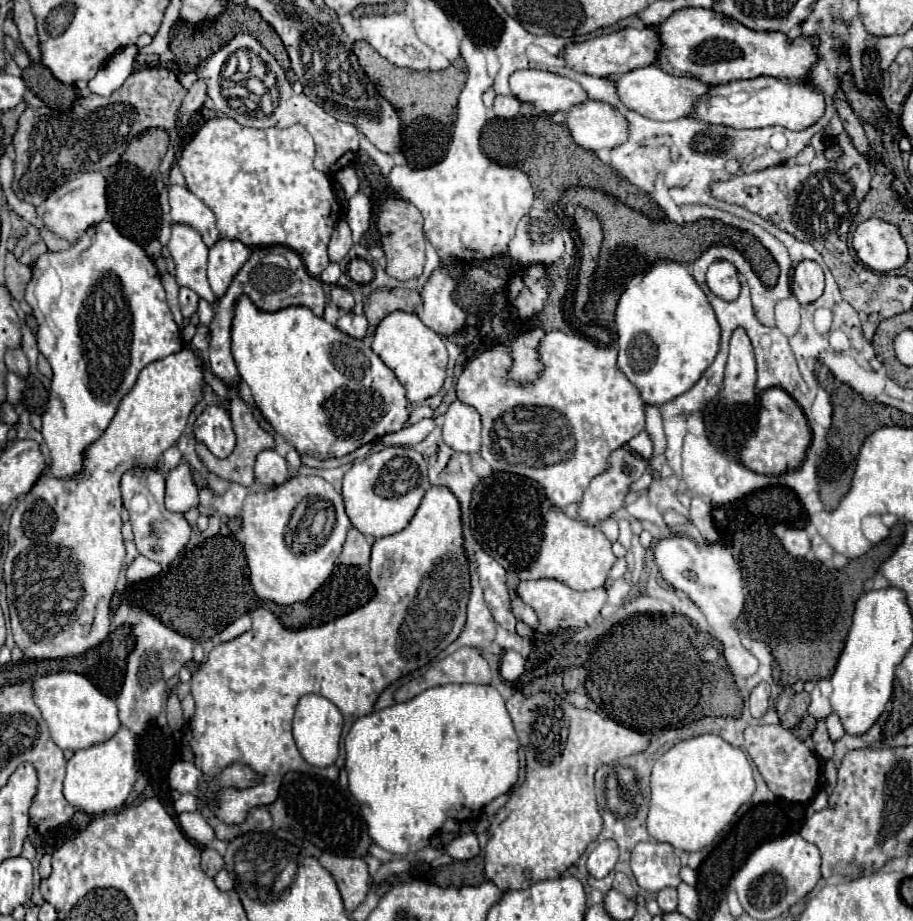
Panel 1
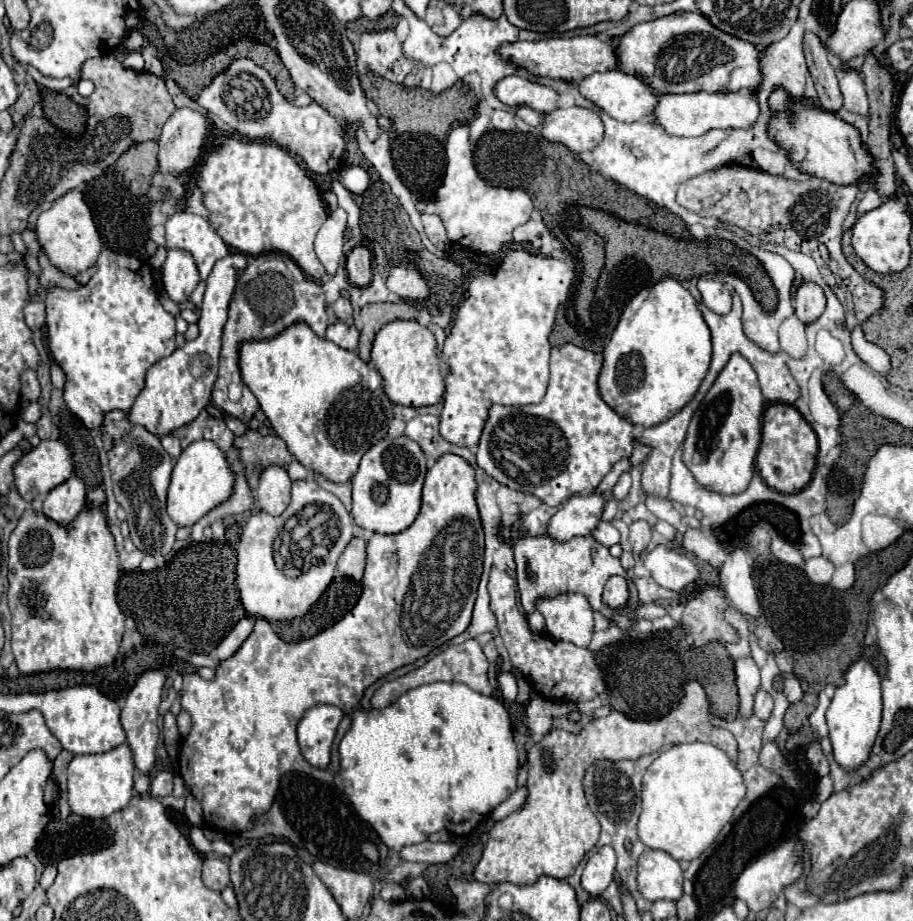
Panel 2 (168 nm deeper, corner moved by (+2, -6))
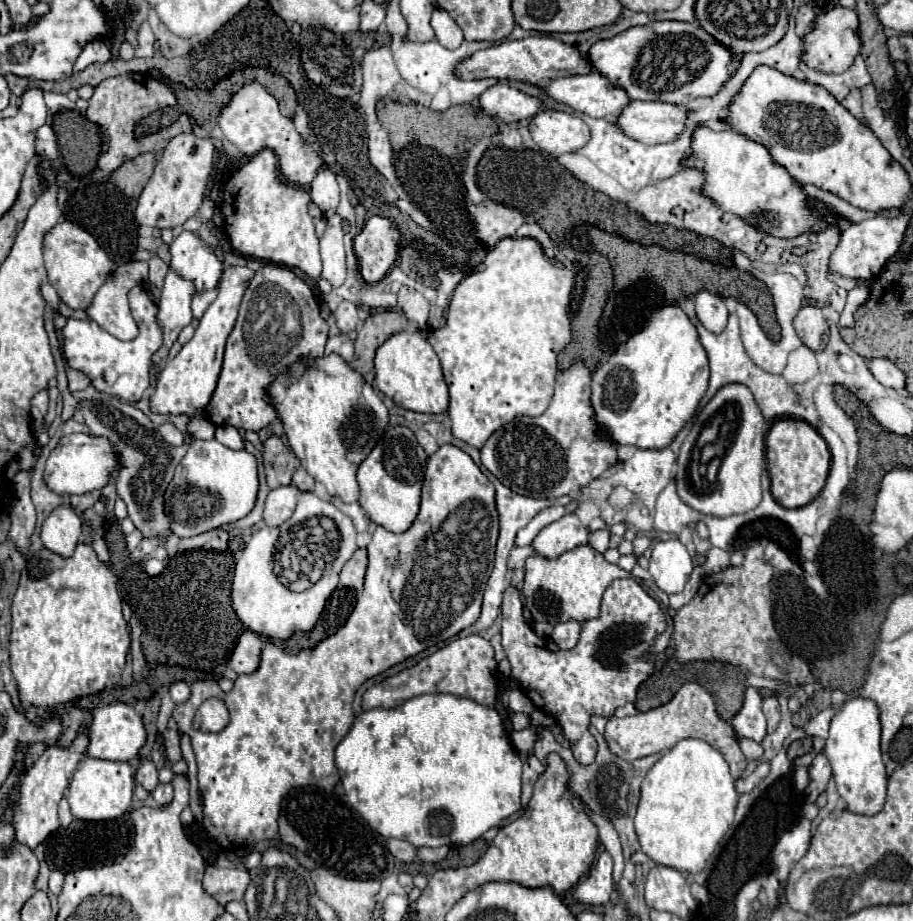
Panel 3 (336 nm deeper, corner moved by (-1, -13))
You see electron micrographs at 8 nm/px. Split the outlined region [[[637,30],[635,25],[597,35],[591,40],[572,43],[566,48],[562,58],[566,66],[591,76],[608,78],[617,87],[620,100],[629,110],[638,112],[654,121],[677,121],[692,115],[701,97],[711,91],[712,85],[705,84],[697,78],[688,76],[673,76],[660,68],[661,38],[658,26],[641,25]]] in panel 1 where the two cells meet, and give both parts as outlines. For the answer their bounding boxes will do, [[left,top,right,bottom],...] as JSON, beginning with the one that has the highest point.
[[562,25,661,78],[610,65,712,121]]

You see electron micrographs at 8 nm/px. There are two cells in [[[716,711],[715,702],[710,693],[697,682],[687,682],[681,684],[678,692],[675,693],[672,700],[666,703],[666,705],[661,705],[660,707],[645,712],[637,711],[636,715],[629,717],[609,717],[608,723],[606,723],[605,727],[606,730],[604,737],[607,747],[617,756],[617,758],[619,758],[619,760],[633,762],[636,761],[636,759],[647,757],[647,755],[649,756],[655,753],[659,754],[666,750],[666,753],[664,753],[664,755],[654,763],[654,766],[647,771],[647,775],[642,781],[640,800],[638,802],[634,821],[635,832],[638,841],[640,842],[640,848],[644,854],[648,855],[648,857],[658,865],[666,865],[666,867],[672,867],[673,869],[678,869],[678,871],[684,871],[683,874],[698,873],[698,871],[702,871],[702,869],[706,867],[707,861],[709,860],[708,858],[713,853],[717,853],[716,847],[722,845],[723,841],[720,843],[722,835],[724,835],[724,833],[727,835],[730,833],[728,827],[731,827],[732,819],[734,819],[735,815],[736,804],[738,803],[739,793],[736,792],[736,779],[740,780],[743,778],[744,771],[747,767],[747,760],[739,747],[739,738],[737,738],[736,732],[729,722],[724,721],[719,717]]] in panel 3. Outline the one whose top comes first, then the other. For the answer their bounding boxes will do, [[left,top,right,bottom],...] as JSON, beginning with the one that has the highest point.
[[605,682,747,779],[635,739,738,873]]

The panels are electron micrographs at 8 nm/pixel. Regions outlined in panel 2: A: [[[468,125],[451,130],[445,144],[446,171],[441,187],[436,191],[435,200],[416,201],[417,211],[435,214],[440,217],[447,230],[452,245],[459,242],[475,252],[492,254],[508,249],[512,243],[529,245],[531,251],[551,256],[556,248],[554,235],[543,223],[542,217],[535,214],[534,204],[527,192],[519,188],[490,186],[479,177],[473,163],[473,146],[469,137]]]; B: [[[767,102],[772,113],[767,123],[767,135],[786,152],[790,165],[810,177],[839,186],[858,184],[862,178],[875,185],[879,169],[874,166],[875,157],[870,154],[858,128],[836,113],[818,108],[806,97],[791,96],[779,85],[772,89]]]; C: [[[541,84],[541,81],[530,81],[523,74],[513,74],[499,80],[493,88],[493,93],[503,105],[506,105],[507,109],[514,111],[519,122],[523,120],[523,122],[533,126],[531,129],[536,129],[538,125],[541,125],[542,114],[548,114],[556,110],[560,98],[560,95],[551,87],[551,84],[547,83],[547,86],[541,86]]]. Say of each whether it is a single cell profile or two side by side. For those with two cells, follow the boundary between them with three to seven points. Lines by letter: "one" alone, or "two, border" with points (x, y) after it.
A: two, border (533, 215), (513, 230), (511, 237), (514, 242)
B: one
C: two, border (514, 111), (520, 105), (527, 105), (538, 111), (541, 115)

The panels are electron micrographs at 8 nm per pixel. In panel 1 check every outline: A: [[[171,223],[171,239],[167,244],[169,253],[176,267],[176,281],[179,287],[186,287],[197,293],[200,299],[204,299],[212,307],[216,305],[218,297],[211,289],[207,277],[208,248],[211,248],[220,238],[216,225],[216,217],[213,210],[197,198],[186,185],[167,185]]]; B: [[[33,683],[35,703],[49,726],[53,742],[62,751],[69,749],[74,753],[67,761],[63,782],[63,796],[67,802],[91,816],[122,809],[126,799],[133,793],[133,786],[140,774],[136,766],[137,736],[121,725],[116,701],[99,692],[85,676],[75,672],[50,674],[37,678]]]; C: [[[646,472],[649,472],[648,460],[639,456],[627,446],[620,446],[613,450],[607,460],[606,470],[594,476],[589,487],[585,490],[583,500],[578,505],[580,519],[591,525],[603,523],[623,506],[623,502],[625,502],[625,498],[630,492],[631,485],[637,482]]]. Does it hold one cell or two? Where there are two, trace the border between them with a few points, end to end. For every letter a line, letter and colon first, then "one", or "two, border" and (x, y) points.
A: two, border (172, 223), (180, 222), (192, 225), (199, 232), (202, 241), (208, 247)
B: two, border (122, 725), (109, 739), (93, 743), (73, 752)
C: one

